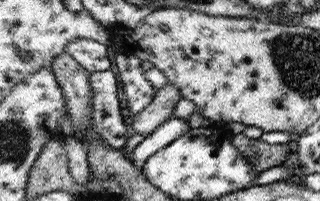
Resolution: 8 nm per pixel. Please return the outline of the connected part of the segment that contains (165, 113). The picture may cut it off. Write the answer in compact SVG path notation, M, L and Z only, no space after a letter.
M175 83L158 89L156 99L141 114L137 115L134 129L143 135L152 135L159 127L175 117L175 111L184 98L181 89Z

